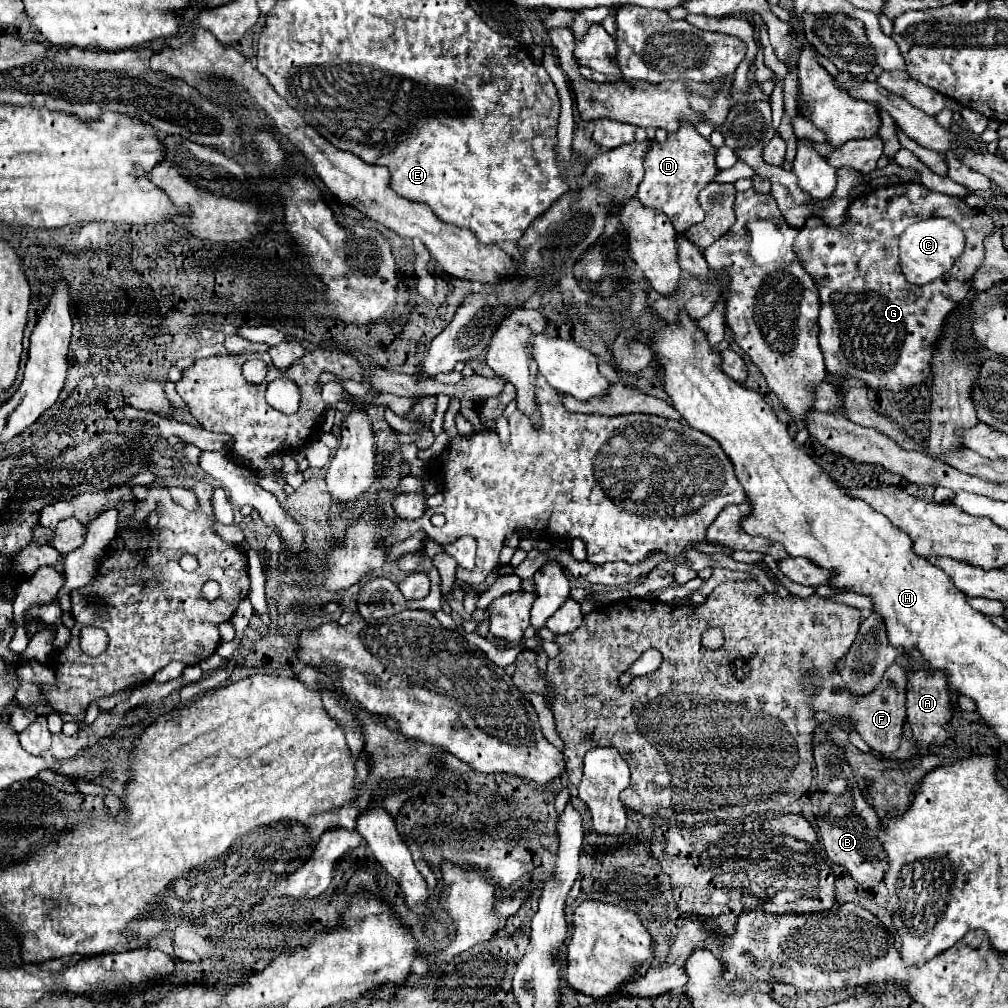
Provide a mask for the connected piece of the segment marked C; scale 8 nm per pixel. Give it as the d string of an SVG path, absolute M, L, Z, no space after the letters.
M926 220L924 224L908 226L900 236L900 268L910 284L928 284L940 278L964 250L964 234L960 226L946 220Z

